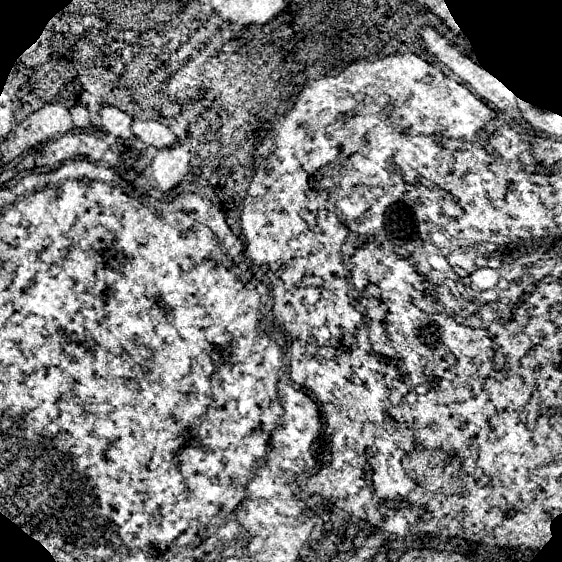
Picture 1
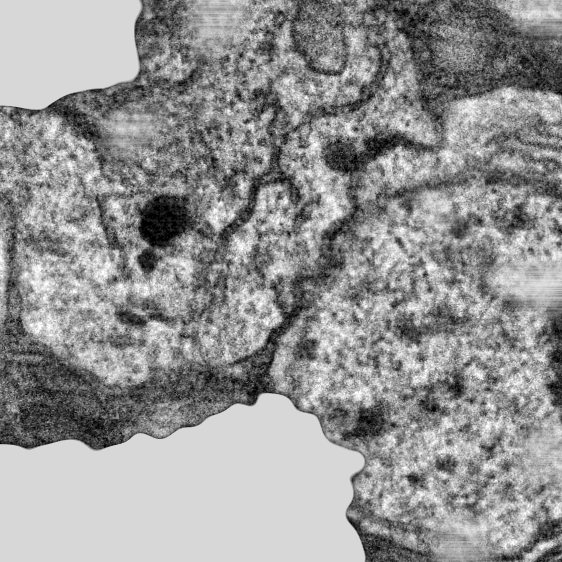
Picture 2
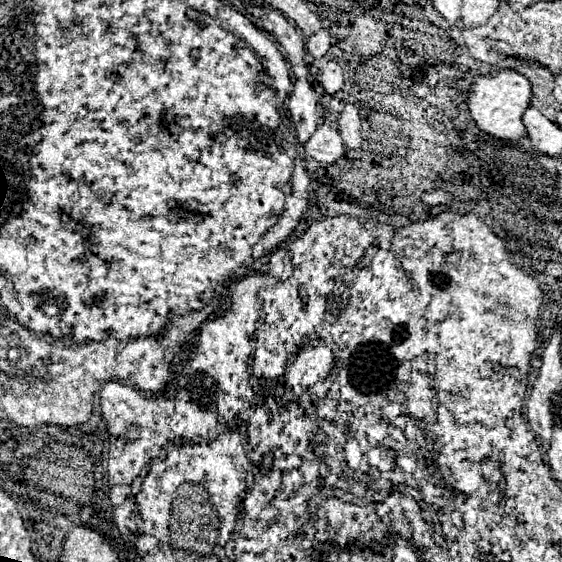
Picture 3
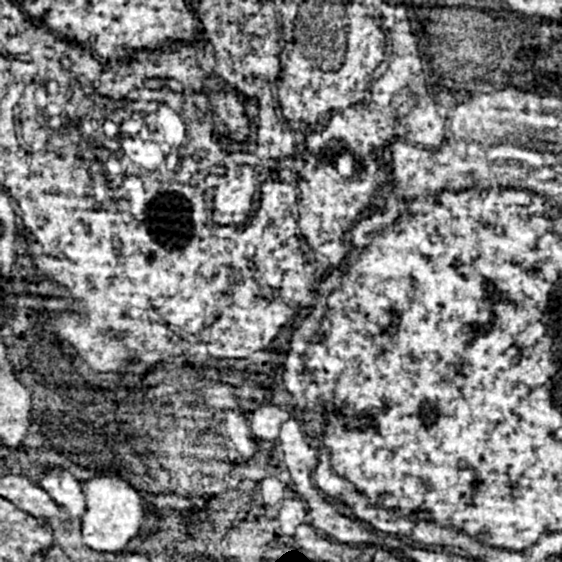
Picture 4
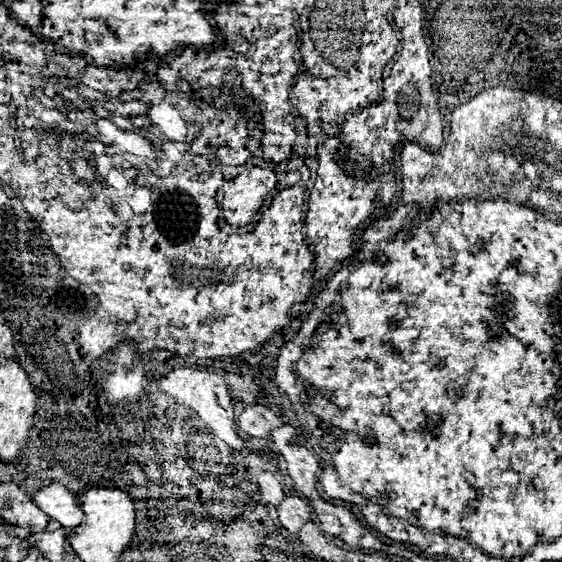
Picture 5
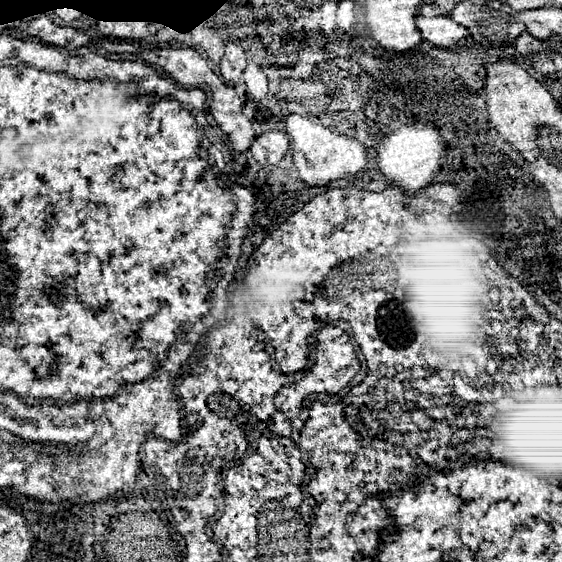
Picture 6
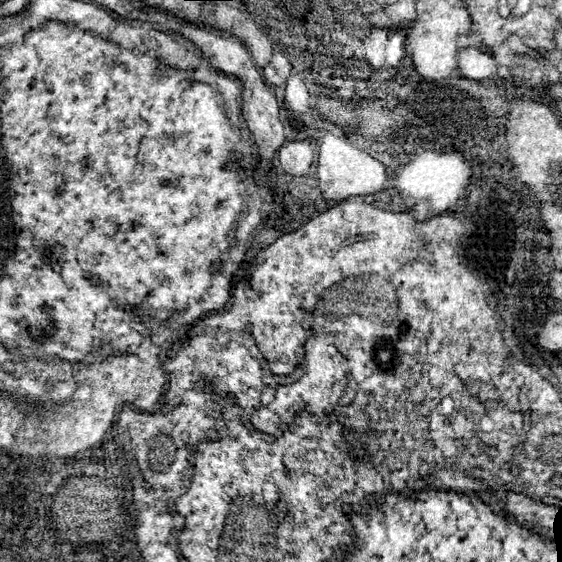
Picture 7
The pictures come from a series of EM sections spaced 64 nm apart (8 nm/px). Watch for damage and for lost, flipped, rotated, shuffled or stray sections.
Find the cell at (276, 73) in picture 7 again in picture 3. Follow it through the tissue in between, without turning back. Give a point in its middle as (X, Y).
(317, 46)

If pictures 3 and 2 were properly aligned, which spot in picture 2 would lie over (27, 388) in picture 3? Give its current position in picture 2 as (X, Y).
(515, 125)

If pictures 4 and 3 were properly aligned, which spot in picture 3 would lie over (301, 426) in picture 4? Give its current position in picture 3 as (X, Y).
(294, 137)

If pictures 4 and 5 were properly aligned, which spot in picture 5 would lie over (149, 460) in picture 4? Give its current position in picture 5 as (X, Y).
(138, 460)

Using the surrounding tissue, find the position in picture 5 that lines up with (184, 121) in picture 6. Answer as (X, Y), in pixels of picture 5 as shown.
(352, 466)

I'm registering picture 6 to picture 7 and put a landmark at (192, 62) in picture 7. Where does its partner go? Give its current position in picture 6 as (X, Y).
(150, 85)

